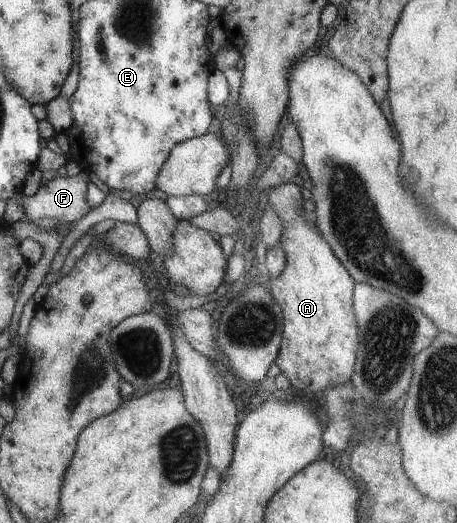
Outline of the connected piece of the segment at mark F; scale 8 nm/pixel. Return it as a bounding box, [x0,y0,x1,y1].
[22,170,90,224]

